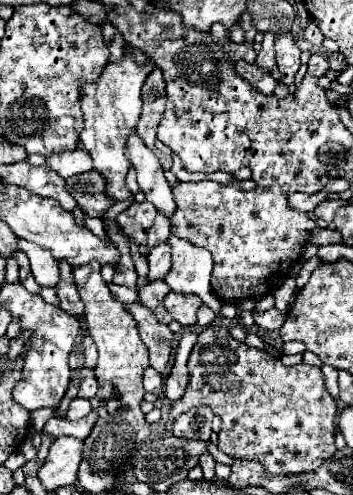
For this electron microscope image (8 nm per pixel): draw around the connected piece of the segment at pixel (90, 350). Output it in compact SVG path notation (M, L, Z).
M90 335L84 337L84 357L86 357L86 367L94 369L96 359L98 359L98 351L96 351L96 345L94 345L94 341L92 341Z

